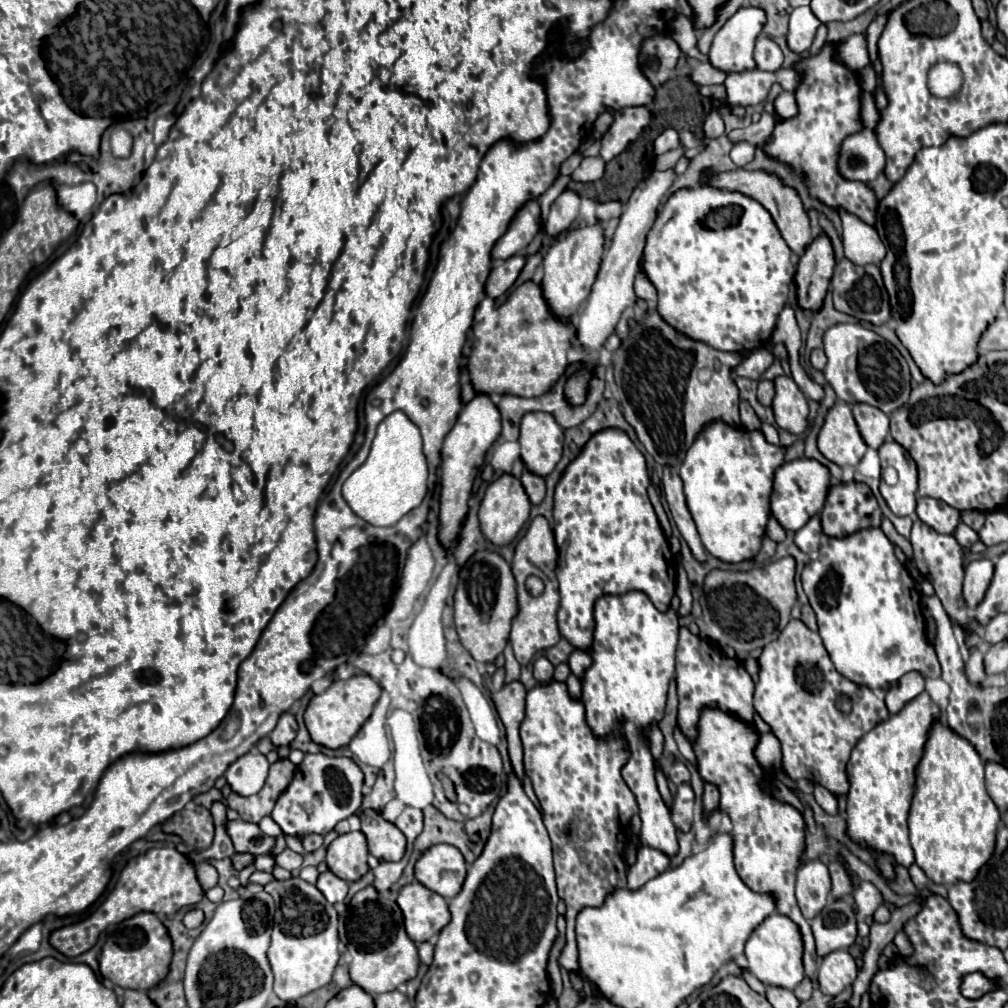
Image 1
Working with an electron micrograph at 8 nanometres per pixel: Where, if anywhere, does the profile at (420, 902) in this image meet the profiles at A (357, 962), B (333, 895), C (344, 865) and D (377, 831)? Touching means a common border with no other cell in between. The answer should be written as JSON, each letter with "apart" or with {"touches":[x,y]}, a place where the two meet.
{"A":{"touches":[403,922]},"B":"apart","C":"apart","D":"apart"}

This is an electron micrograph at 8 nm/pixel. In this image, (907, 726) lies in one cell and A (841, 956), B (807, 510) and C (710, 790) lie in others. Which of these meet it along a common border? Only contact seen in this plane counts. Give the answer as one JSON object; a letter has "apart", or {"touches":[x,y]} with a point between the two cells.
{"A":"apart","B":"apart","C":"apart"}

